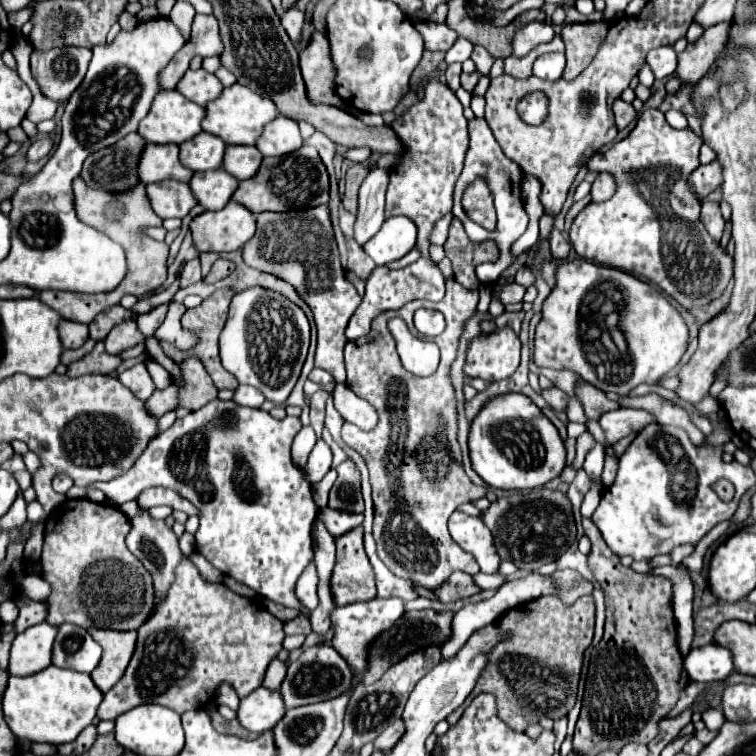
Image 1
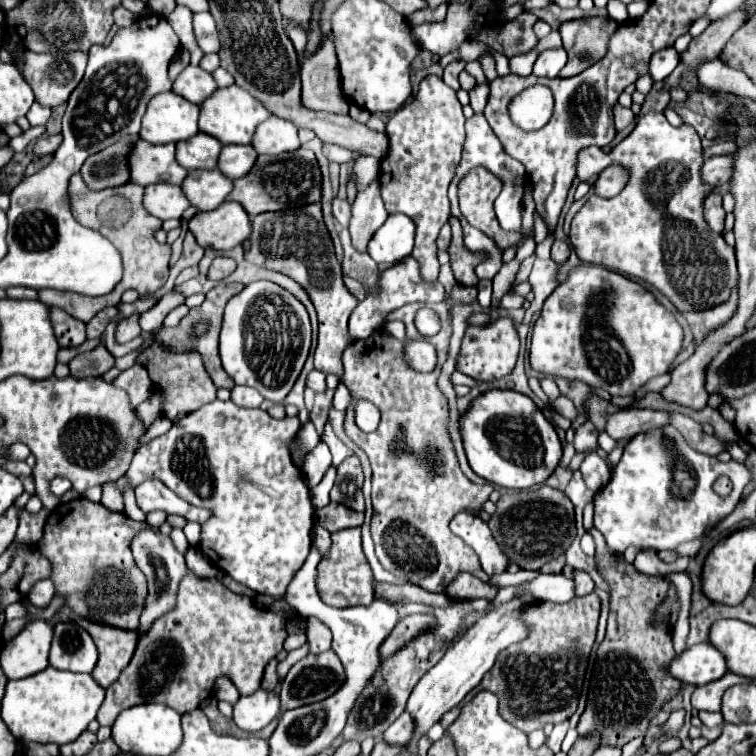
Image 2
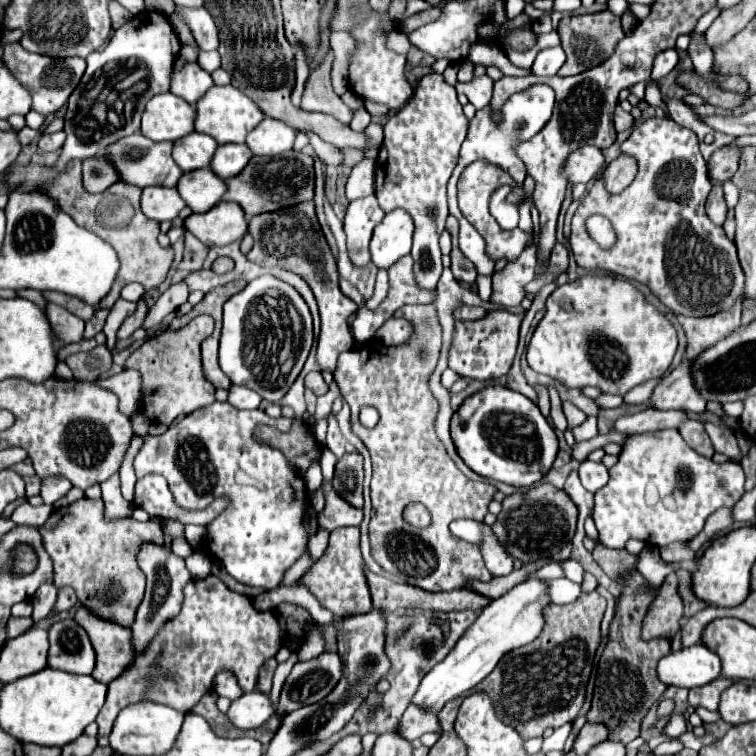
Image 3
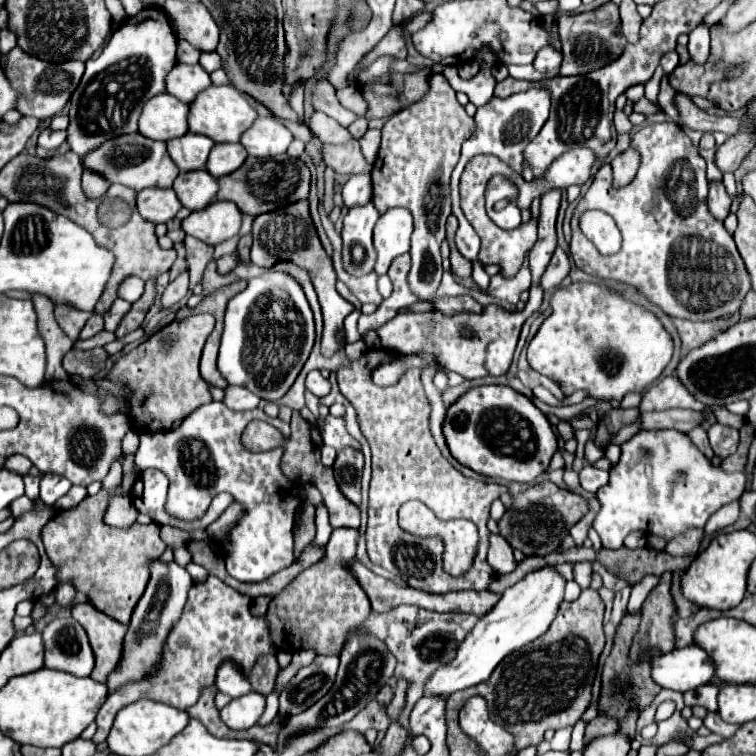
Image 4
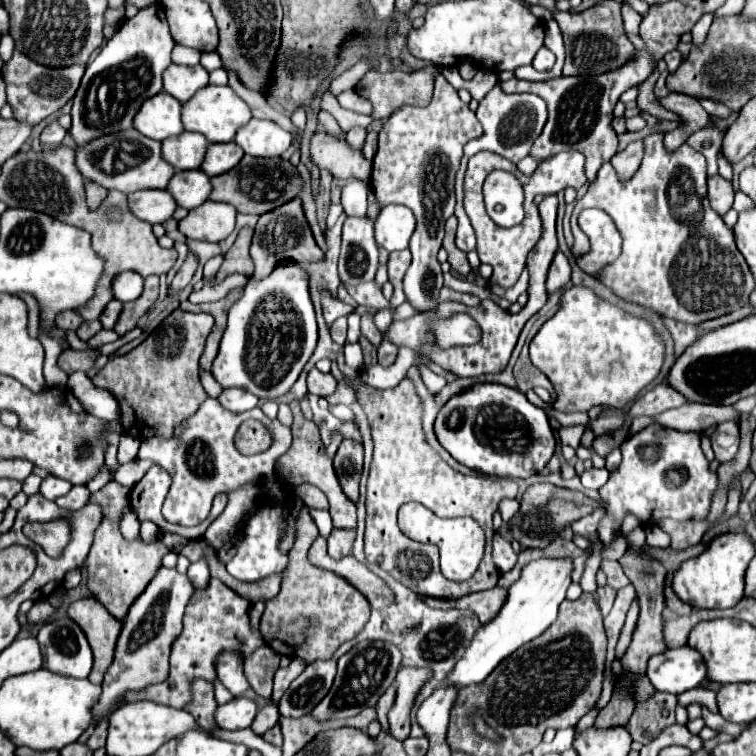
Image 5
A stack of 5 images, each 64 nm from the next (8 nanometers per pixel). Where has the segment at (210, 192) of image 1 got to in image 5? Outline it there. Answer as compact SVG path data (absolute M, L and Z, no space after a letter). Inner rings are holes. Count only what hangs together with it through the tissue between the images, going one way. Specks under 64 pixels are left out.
M188 170L188 172L176 172L168 184L168 190L178 200L178 206L192 210L210 198L212 184L206 172Z

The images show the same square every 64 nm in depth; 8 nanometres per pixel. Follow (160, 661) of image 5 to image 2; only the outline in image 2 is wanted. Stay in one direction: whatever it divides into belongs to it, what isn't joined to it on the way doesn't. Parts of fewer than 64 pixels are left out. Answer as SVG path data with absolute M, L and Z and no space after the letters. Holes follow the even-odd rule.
M144 528L144 530L140 530L132 538L132 546L130 548L132 548L132 554L134 554L134 560L136 560L138 568L148 578L148 598L146 598L146 604L144 604L144 612L140 616L140 628L138 628L138 634L140 634L140 632L144 632L144 628L148 628L148 624L152 624L156 618L160 618L164 612L168 612L172 608L178 582L180 582L180 578L186 572L186 560L174 548L172 538L164 536L156 528Z

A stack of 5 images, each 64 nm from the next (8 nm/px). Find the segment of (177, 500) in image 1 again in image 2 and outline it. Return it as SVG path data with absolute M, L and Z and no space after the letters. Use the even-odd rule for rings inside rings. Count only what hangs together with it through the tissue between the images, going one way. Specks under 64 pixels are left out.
M148 480L140 484L140 488L136 488L136 502L146 514L152 510L164 510L166 514L182 514L186 520L194 520L200 524L210 516L206 508L196 508L178 498L170 488L160 484L160 480Z

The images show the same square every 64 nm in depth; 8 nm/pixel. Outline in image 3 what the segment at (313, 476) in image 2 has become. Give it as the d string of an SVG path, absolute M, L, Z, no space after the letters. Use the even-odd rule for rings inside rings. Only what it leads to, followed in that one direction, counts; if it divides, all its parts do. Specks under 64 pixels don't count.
M320 448L320 456L318 456L318 460L314 460L312 466L310 466L310 468L306 470L306 474L304 474L304 482L306 482L306 488L308 488L310 492L314 492L316 488L320 488L320 484L322 484L322 468L320 468L322 450L324 450L324 448Z

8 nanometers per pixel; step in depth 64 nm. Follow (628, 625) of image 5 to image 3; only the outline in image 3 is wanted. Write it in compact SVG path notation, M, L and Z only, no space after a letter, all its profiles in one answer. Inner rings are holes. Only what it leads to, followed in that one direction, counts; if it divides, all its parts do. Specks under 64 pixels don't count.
M646 546L640 554L638 554L638 562L636 562L636 568L638 572L642 572L648 582L652 586L658 586L664 582L664 578L672 572L678 572L680 570L680 562L676 564L666 564L660 554L658 554L658 548L652 548L652 546Z

